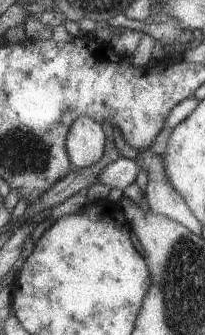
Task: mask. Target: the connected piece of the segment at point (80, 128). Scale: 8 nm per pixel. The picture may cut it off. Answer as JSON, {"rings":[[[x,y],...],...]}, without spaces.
{"rings":[[[80,115],[65,135],[65,151],[74,168],[91,168],[97,164],[105,149],[105,135],[100,123]]]}

